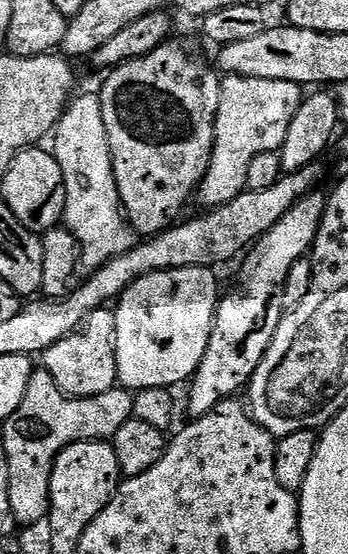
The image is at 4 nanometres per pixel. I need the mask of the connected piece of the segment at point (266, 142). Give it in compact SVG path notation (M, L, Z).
M244 76L222 77L213 154L209 170L197 189L197 200L204 204L204 209L219 208L222 204L233 202L233 198L247 191L249 162L253 162L257 154L278 152L283 147L289 134L289 126L304 99L304 89L293 82Z

